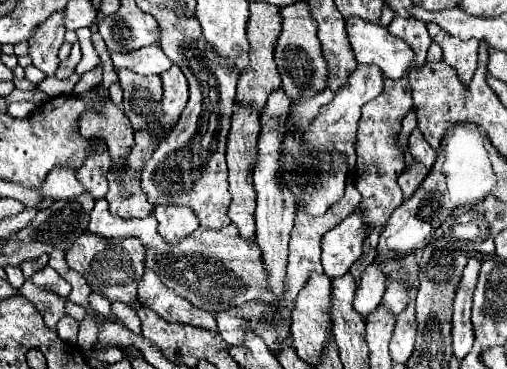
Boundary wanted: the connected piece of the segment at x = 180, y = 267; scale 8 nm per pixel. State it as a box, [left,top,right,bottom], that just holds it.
[88,199,278,313]

